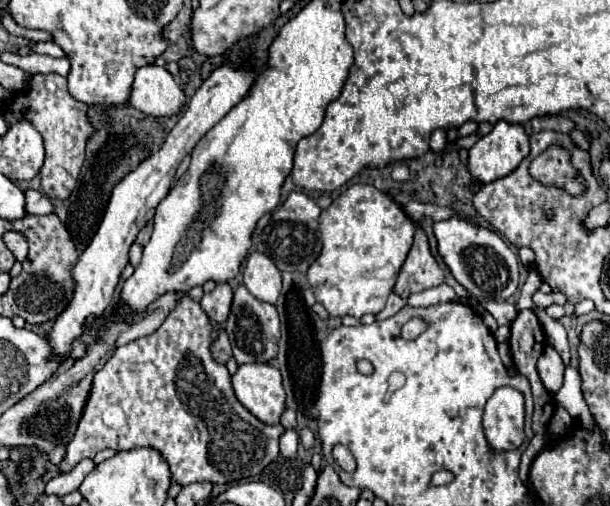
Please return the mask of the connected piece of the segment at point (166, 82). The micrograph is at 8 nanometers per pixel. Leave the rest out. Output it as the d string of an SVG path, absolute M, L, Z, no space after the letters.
M143 66L135 72L129 104L147 116L169 118L185 106L183 88L161 66Z

